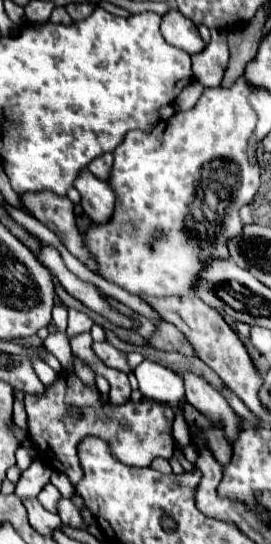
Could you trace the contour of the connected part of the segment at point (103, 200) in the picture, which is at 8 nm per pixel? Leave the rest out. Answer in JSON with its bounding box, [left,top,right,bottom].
[75,171,115,221]

